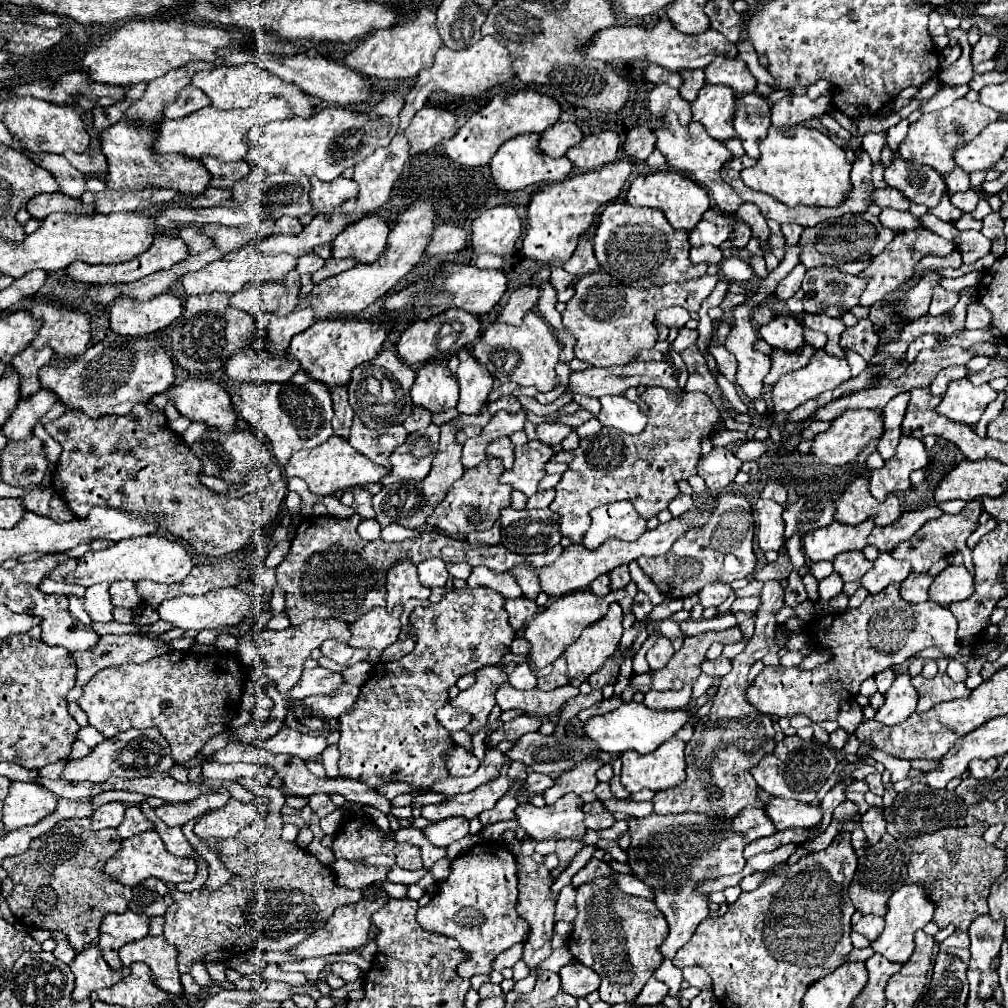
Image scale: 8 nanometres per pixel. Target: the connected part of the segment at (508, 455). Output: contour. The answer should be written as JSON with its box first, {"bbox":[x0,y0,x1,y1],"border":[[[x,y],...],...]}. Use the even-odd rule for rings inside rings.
{"bbox":[486,436,514,468],"border":[[[502,436],[502,438],[494,440],[494,442],[490,442],[486,454],[488,454],[490,458],[492,458],[492,456],[494,456],[494,458],[500,458],[502,464],[504,464],[504,468],[512,468],[512,464],[514,464],[514,444],[510,442],[508,436]]]}

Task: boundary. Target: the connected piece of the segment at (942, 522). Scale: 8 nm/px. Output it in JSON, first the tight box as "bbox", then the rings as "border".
{"bbox":[890,500,982,572],"border":[[[972,500],[968,502],[962,512],[958,514],[942,514],[940,518],[936,520],[930,520],[930,524],[924,524],[910,540],[906,542],[900,542],[900,546],[890,552],[894,558],[900,558],[900,560],[908,560],[912,564],[912,570],[916,572],[926,572],[934,562],[950,556],[952,552],[956,550],[962,550],[966,546],[966,540],[968,536],[978,528],[978,518],[982,514],[982,504]]]}

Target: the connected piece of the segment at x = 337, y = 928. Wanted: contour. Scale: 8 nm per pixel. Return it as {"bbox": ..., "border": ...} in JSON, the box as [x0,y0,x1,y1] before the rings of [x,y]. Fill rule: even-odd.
{"bbox":[290,884,388,958],"border":[[[372,884],[372,886],[366,886],[362,888],[362,900],[360,902],[354,902],[354,904],[346,904],[342,908],[338,908],[330,920],[326,922],[326,926],[320,930],[320,932],[314,932],[314,936],[310,936],[310,940],[304,940],[298,948],[294,948],[294,952],[290,952],[292,956],[296,958],[312,958],[312,956],[328,956],[328,954],[342,954],[342,952],[352,952],[352,950],[360,950],[366,946],[368,942],[368,930],[372,928],[372,914],[376,910],[382,908],[382,904],[388,902],[388,892],[378,886],[378,884]],[[366,892],[372,892],[374,898],[368,900],[366,898]]]}

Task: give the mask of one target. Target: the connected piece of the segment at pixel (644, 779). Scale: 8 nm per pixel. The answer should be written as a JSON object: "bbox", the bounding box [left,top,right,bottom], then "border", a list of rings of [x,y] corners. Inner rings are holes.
{"bbox":[622,738,686,792],"border":[[[670,738],[650,754],[626,750],[622,758],[622,784],[628,792],[650,788],[654,792],[668,790],[686,778],[684,772],[684,742]]]}

